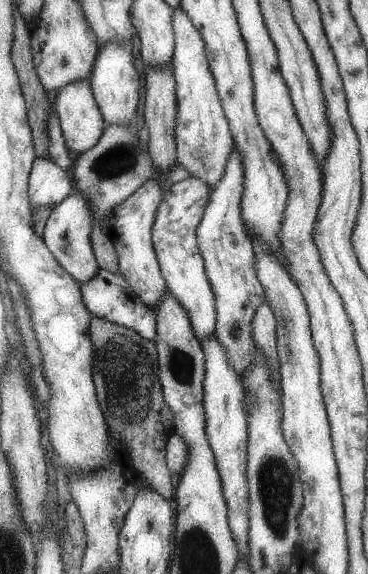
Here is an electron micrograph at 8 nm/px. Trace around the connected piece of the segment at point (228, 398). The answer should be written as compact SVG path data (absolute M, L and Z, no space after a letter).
M211 333L207 338L198 340L205 360L205 374L203 377L203 412L205 416L205 436L214 458L215 468L221 481L221 492L227 507L227 524L238 550L238 558L248 558L247 530L249 524L249 502L247 500L246 475L246 444L247 444L247 408L243 406L245 392L240 376L227 364L227 356L219 340Z

